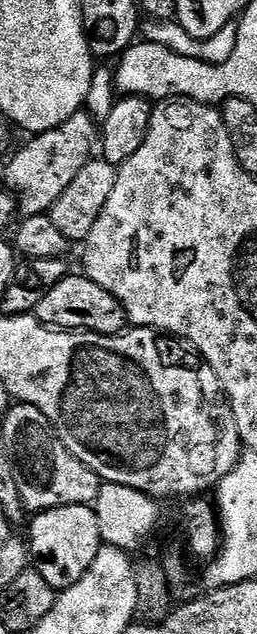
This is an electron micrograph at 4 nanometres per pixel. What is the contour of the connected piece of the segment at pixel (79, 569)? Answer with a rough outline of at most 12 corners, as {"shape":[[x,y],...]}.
{"shape":[[92,506],[39,511],[27,527],[34,569],[57,592],[102,545]]}

